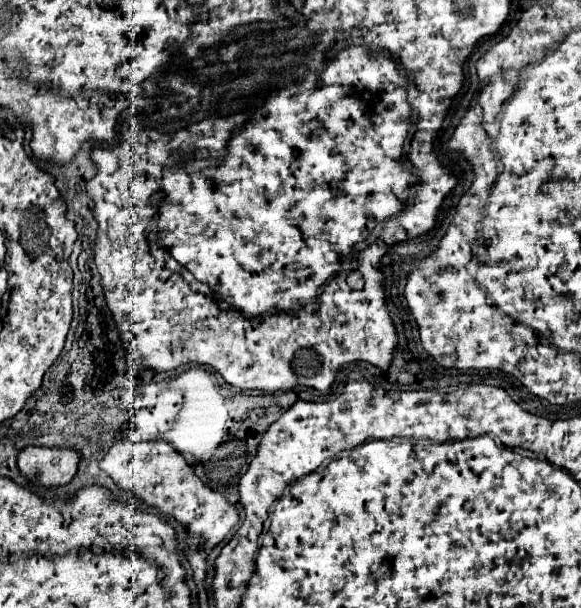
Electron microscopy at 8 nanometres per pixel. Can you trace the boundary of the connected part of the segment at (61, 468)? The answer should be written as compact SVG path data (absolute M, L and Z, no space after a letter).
M27 447L19 453L21 475L41 487L67 485L79 465L79 453L71 449Z

